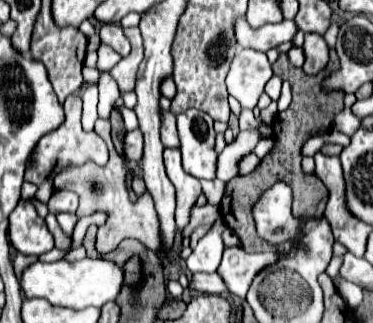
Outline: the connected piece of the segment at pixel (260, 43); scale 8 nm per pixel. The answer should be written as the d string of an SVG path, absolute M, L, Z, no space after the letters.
M246 19L236 21L236 41L244 49L258 49L262 53L280 47L282 43L288 43L296 35L294 21L282 21L278 25L264 25L258 29L252 29Z

